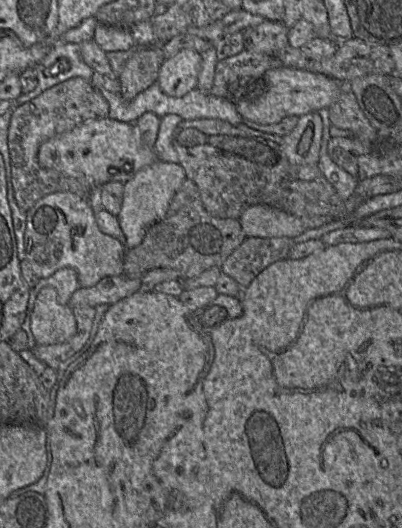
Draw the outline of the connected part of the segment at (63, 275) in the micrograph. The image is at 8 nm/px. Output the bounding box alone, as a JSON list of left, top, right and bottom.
[30,267,81,310]

